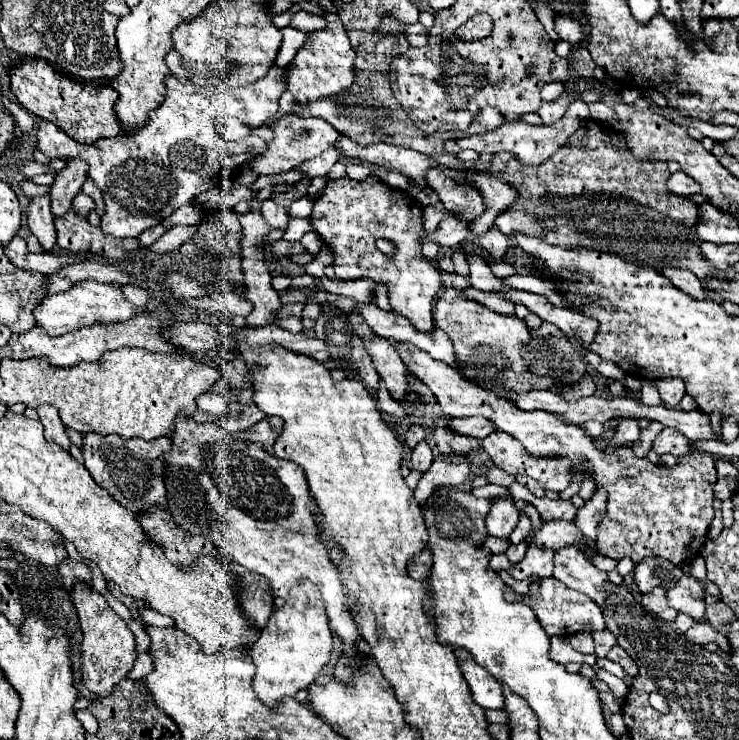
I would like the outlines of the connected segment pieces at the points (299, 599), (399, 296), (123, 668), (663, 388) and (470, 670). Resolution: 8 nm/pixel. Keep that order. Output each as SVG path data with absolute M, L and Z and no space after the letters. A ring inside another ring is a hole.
M312 583L294 587L286 605L272 613L268 627L260 631L260 637L248 653L256 665L252 687L264 705L278 707L286 697L294 697L300 689L308 689L332 655L332 633L320 591L316 591Z
M372 175L364 181L352 181L344 177L328 181L324 193L314 203L310 221L314 231L336 253L334 271L338 279L348 281L370 277L386 283L392 311L406 317L418 331L432 333L432 301L436 299L442 281L438 269L422 255L420 239L426 231L422 227L422 205L414 197L392 189ZM380 237L396 243L398 251L392 257L378 253L374 243Z
M74 585L72 589L72 601L78 611L80 629L84 633L82 639L82 673L84 673L84 685L98 697L110 697L116 683L128 677L128 673L134 667L136 661L136 639L134 633L128 629L128 625L110 609L106 599L92 591L90 585Z
M658 379L656 381L656 387L660 391L660 397L662 397L662 405L664 407L676 407L680 403L680 399L684 397L684 381L682 379Z
M460 655L456 657L462 675L470 685L472 699L484 709L504 709L502 685L496 683L496 679L492 679L492 675L488 675L478 663L472 663L472 659L460 659Z

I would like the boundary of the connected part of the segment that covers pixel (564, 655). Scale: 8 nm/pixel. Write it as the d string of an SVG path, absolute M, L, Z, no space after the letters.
M554 635L550 641L552 641L552 643L550 643L550 657L552 657L554 661L558 661L558 663L568 663L568 659L570 659L570 661L576 661L576 663L588 663L590 667L596 665L596 655L582 655L582 653L578 653L578 651L570 649L568 639Z

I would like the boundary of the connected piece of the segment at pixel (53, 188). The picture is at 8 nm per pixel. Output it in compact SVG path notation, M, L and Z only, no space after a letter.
M72 159L68 167L58 171L54 183L50 185L50 199L52 199L52 215L62 217L70 207L74 195L82 189L86 181L88 165L80 159Z

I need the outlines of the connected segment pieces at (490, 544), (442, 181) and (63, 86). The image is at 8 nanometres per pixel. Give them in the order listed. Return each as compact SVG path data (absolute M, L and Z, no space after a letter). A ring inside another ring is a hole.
M488 537L488 539L486 539L486 549L488 549L490 553L504 553L508 545L510 545L508 539L496 539L496 537Z
M430 171L426 175L426 181L428 181L428 187L438 191L440 201L444 203L444 207L450 215L460 217L468 223L472 223L484 215L484 211L486 211L484 197L472 185L468 185L468 183L458 185L450 177L440 175L440 171Z
M32 57L20 59L20 65L10 67L8 75L10 75L12 93L18 97L20 105L46 121L52 121L72 139L90 145L102 137L114 137L124 133L120 123L116 123L116 113L114 113L114 103L118 99L118 93L108 83L88 85L76 81L68 73L56 71L44 59L32 59Z

